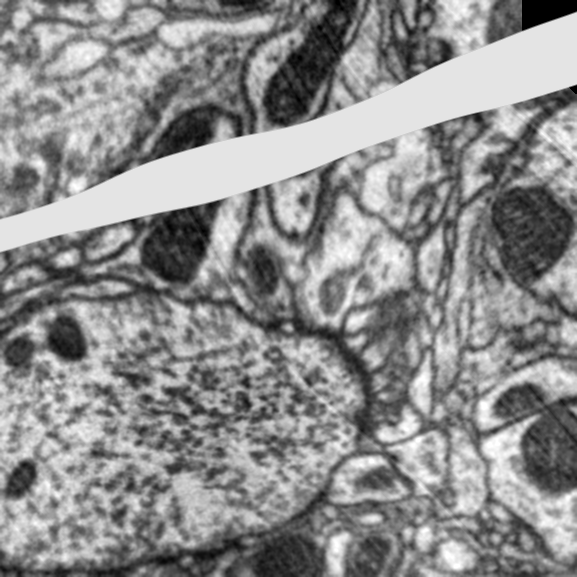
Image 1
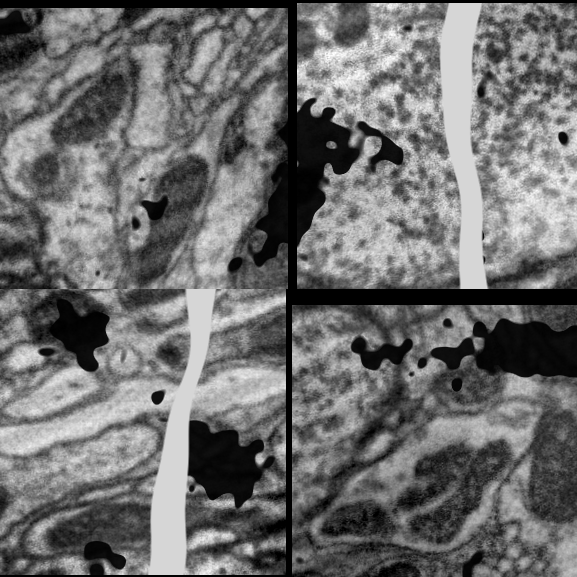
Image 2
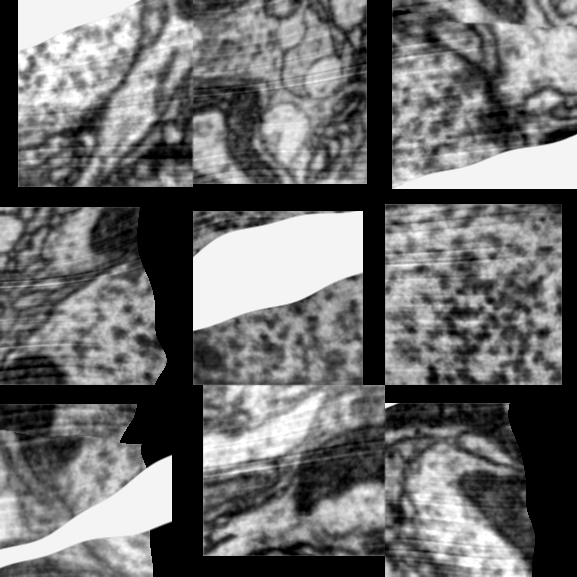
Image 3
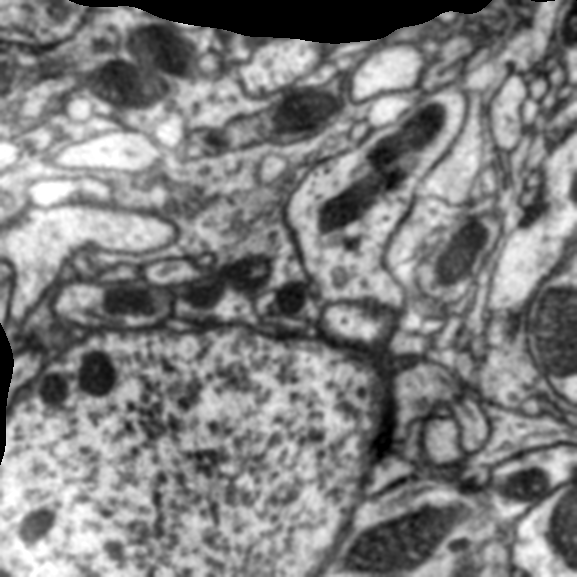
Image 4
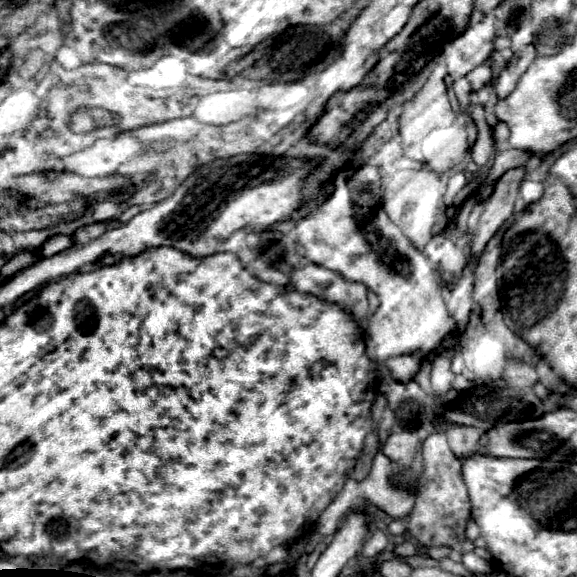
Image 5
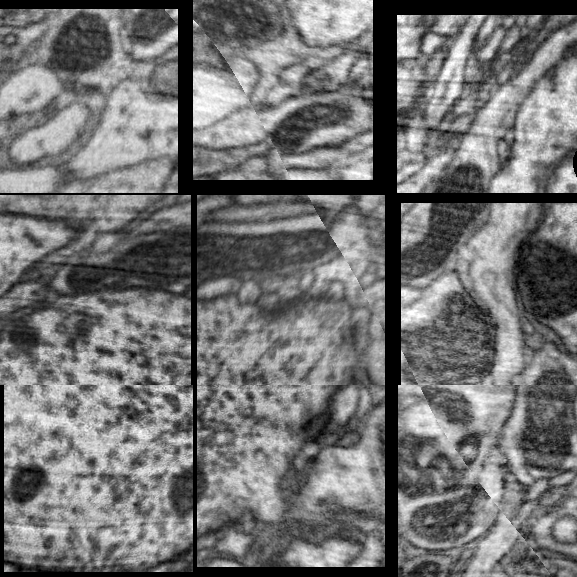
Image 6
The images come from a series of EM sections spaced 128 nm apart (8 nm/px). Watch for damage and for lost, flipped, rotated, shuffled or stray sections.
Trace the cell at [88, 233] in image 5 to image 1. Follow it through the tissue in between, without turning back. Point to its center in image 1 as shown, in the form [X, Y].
[105, 244]

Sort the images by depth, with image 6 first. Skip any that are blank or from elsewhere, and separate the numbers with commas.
6, 2, 4, 1, 5, 3

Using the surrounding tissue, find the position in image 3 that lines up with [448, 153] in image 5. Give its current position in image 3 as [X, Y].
[325, 83]

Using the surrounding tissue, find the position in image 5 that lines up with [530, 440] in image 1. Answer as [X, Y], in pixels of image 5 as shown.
[522, 479]

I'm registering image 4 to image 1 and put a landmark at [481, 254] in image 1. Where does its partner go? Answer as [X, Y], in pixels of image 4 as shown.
[509, 343]

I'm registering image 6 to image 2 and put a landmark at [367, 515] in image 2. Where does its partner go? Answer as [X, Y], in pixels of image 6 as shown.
[359, 503]

